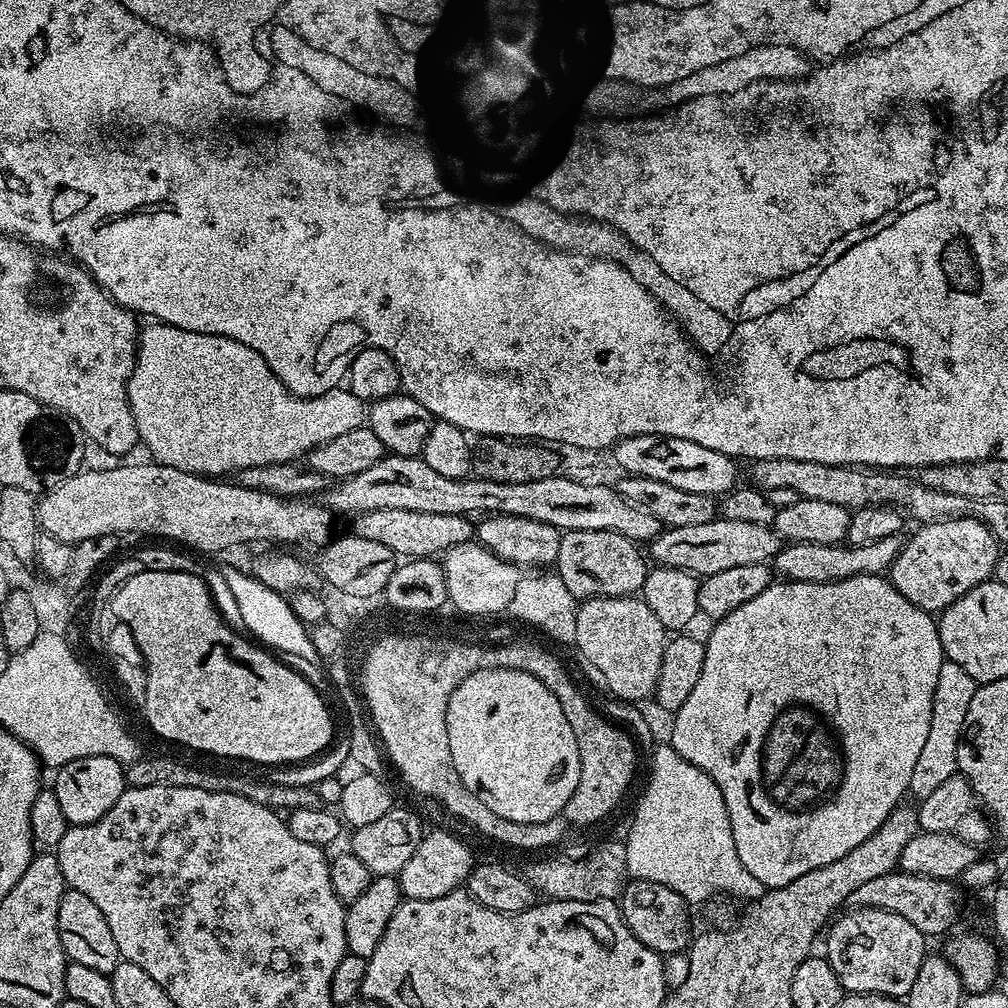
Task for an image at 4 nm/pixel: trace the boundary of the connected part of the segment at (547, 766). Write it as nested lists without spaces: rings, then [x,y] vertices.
[[[487,668],[467,676],[450,694],[446,734],[450,738],[450,758],[454,758],[454,770],[458,770],[462,786],[490,806],[498,818],[506,818],[513,826],[525,826],[550,822],[567,809],[580,777],[578,742],[574,742],[574,730],[566,722],[562,702],[534,674],[517,668]]]

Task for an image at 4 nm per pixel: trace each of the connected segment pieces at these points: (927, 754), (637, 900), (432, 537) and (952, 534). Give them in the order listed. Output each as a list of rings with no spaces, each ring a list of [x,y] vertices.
[[[945,659],[942,670],[938,670],[938,686],[934,690],[934,710],[930,714],[930,735],[922,746],[922,754],[914,766],[914,774],[910,774],[910,792],[916,798],[931,794],[946,778],[957,775],[956,755],[958,742],[966,722],[966,710],[970,706],[970,698],[974,698],[978,682],[966,674],[962,666]]]
[[[649,880],[631,881],[620,899],[621,912],[631,932],[643,945],[663,956],[683,953],[691,943],[690,906],[680,892]]]
[[[374,510],[355,517],[355,535],[370,538],[386,546],[400,558],[436,558],[454,546],[469,543],[474,524],[469,517],[458,514],[422,514],[418,510]]]
[[[975,518],[939,520],[936,524],[920,524],[917,529],[912,537],[907,537],[904,549],[892,563],[890,579],[898,592],[910,598],[910,602],[914,602],[914,606],[918,606],[923,612],[939,614],[954,602],[958,602],[962,594],[974,590],[974,586],[993,579],[1002,545],[981,520]]]

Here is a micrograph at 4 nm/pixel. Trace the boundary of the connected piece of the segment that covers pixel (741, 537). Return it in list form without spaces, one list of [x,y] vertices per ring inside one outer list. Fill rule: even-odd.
[[[717,518],[702,526],[667,527],[650,542],[651,559],[662,568],[686,570],[697,578],[731,570],[733,566],[768,564],[780,553],[782,541],[775,527],[758,522],[734,522]]]

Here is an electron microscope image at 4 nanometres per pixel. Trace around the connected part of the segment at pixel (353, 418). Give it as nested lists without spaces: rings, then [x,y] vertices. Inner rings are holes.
[[[159,322],[145,324],[148,325],[145,328],[143,325],[138,332],[136,365],[132,371],[132,377],[128,380],[128,401],[130,402],[130,410],[134,414],[136,429],[140,435],[139,443],[148,447],[148,452],[152,455],[149,457],[157,464],[174,466],[178,470],[192,472],[196,476],[224,478],[227,477],[225,476],[227,472],[235,474],[242,471],[243,468],[299,461],[301,458],[307,457],[308,453],[313,452],[318,446],[330,442],[332,438],[339,438],[342,434],[350,434],[350,430],[361,427],[365,423],[365,401],[358,399],[347,387],[331,388],[321,396],[295,396],[293,392],[286,390],[286,386],[282,386],[282,382],[270,370],[270,366],[266,366],[266,362],[260,354],[250,350],[250,346],[242,346],[242,342],[234,342],[234,338],[215,336],[214,334],[198,334],[190,330],[182,330],[178,326]]]

